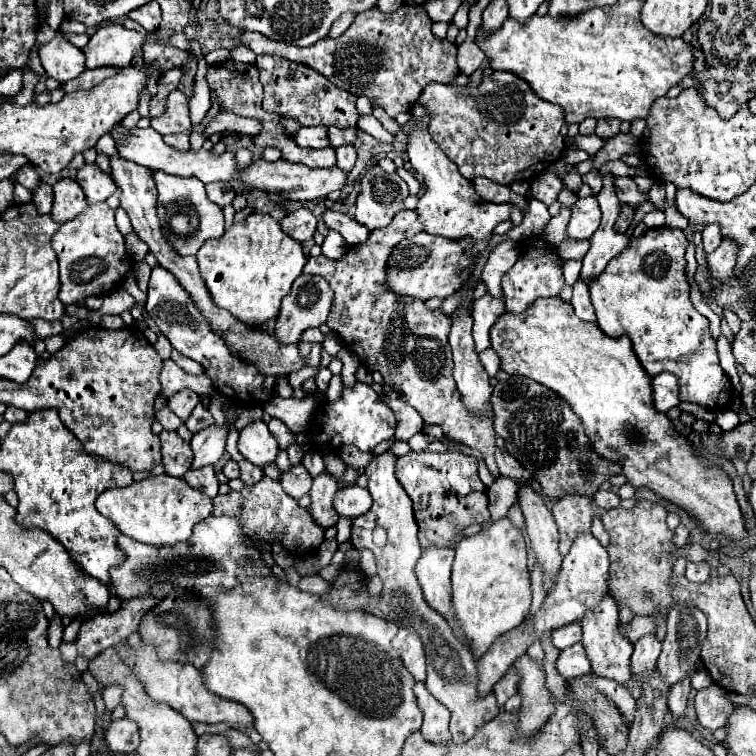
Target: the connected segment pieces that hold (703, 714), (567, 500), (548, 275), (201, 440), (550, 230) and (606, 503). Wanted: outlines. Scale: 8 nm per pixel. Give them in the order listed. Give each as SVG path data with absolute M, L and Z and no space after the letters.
M714 682L696 694L694 706L696 706L698 722L712 732L716 728L722 728L728 716L738 708L734 702L728 700L726 690Z
M564 496L552 506L552 514L560 532L560 552L566 556L576 534L590 530L594 516L592 500L584 496Z
M522 244L522 254L518 258L518 262L510 268L510 272L502 278L502 290L506 296L506 310L508 312L524 312L536 298L540 296L558 296L560 288L564 286L564 278L562 278L562 266L556 264L556 256L554 254L540 254L536 248L530 248L528 244Z
M208 426L200 434L194 434L190 440L192 452L194 452L194 462L192 468L204 468L204 466L214 466L222 456L224 456L224 446L228 438L228 426Z
M562 206L560 214L554 216L554 218L548 222L546 230L544 230L546 238L550 240L550 244L558 246L558 244L566 238L566 224L568 224L568 220L570 220L570 208L568 208L568 206Z
M598 490L594 494L594 504L600 506L600 508L606 508L606 510L616 508L618 502L620 502L620 498L618 498L618 494L614 490Z

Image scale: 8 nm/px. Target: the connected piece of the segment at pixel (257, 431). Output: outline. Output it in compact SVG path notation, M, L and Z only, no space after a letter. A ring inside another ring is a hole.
M258 420L258 422L252 422L240 430L238 450L248 462L252 462L256 466L264 466L264 464L276 460L278 442L270 434L266 422Z

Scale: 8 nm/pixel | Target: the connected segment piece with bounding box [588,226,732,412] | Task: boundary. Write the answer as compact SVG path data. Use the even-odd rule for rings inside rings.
M668 226L646 230L640 238L630 238L630 244L608 262L606 270L596 280L592 280L592 284L588 284L590 298L596 308L598 326L612 338L628 336L648 376L656 376L660 372L672 372L678 378L682 402L694 402L702 408L720 412L724 408L730 408L732 404L732 384L726 372L718 364L716 342L710 334L708 318L704 318L690 302L690 284L686 280L686 270L684 270L686 246L688 240L684 232Z

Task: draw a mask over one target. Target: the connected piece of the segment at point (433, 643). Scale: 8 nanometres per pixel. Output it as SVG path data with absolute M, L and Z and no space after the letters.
M384 452L366 468L368 490L374 498L374 504L366 514L352 520L350 542L356 550L372 550L376 558L378 576L384 582L378 600L382 618L394 622L400 628L412 628L412 632L420 636L428 662L426 688L438 702L442 702L450 710L452 742L462 744L464 740L472 738L482 724L496 718L500 710L492 694L484 698L476 696L476 682L478 682L476 660L472 658L468 648L460 644L460 640L452 634L452 628L446 622L446 618L436 614L436 610L430 608L430 604L422 596L422 588L414 574L414 566L422 550L418 542L418 526L412 514L412 500L408 498L408 494L394 476L394 464L396 458L390 452Z

